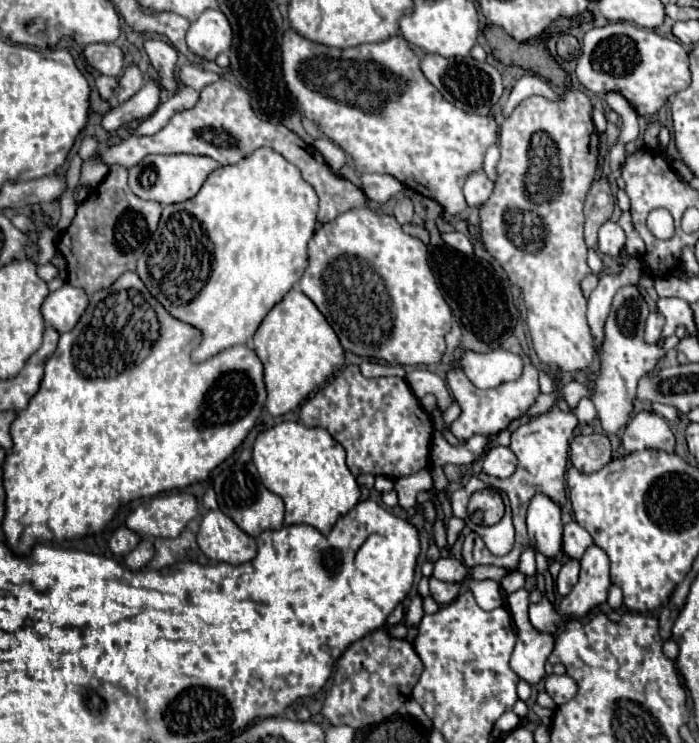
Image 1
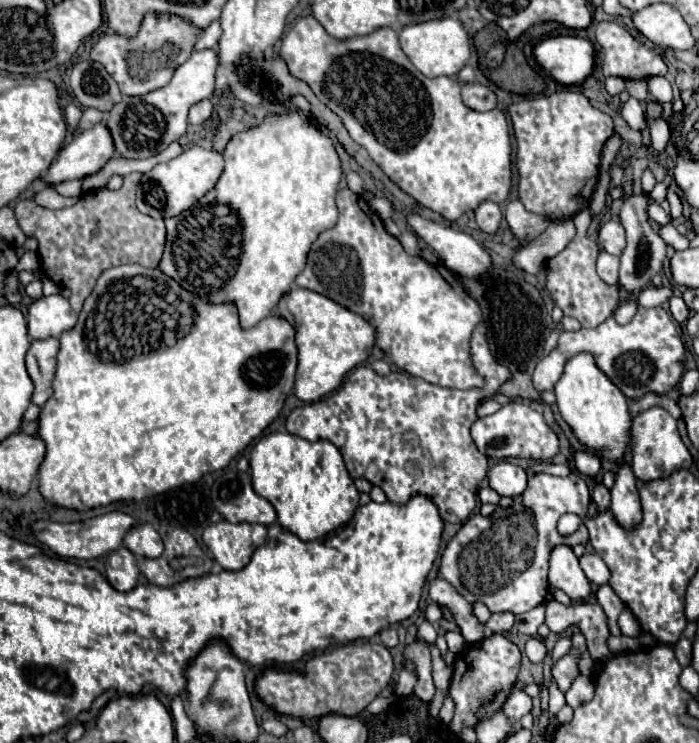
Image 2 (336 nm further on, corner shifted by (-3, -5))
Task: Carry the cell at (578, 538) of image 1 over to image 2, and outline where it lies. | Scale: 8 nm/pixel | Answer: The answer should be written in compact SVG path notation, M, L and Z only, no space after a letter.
M583 554L579 558L579 562L581 562L581 568L583 568L585 576L593 584L597 584L597 586L607 584L607 580L609 580L609 568L605 566L605 562L603 562L601 556L597 556L597 554Z

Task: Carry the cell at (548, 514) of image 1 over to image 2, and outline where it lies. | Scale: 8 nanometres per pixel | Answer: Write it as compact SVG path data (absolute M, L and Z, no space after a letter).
M565 544L551 550L549 556L549 584L561 588L571 600L585 600L591 594L591 584L585 578L577 556Z

